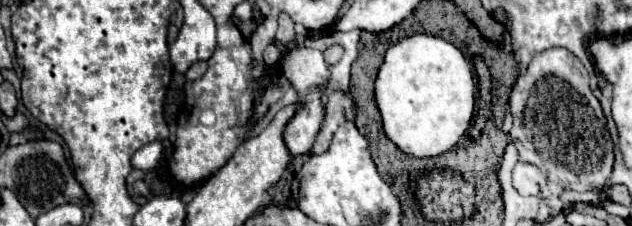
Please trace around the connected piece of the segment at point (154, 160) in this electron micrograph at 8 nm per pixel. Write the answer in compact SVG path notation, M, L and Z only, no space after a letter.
M156 140L156 142L146 144L144 148L140 148L140 150L132 156L132 166L134 166L136 170L148 172L148 170L156 168L156 166L160 164L160 160L162 160L162 144Z

